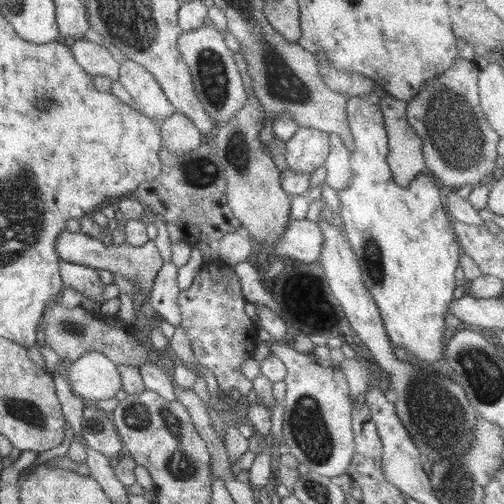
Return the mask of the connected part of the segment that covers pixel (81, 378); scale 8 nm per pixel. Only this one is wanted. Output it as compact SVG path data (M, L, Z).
M96 350L82 354L76 362L68 363L70 370L62 374L71 386L73 394L88 400L108 400L123 389L117 364Z

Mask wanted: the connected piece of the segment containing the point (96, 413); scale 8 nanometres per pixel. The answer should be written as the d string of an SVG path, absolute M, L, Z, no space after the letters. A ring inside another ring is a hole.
M87 405L83 408L81 424L82 437L88 447L106 455L109 460L123 455L123 445L109 413Z

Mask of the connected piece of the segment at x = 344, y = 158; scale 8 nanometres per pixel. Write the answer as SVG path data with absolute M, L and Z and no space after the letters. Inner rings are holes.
M328 133L328 136L331 149L323 164L327 170L324 185L331 186L338 192L345 189L353 177L350 168L351 151L337 134Z

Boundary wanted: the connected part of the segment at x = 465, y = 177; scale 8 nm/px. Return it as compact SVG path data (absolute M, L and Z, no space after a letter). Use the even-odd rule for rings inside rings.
M458 56L450 68L427 80L424 87L407 103L408 124L423 140L425 165L439 178L443 190L456 189L462 185L470 185L473 188L480 184L490 184L498 176L496 146L500 136L488 124L480 106L479 71L474 61Z

